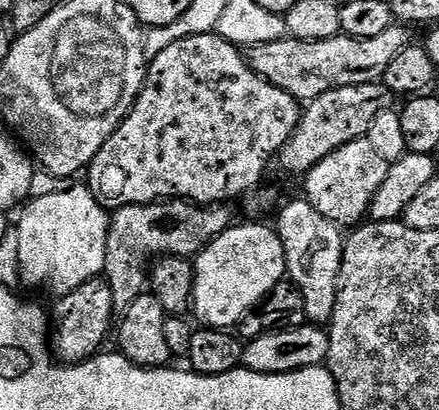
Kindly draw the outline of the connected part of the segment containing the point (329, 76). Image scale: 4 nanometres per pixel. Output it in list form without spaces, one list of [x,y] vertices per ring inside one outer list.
[[[395,25],[384,29],[384,33],[379,33],[376,37],[364,37],[354,39],[351,35],[339,33],[334,39],[324,41],[304,41],[303,39],[284,38],[280,41],[268,41],[262,45],[249,48],[248,58],[250,68],[260,77],[264,77],[272,85],[284,89],[294,99],[299,101],[309,101],[320,97],[320,93],[328,93],[332,89],[340,89],[344,85],[364,85],[365,83],[379,82],[388,69],[388,65],[399,53],[404,53],[406,47],[411,46],[411,28],[406,25]]]

